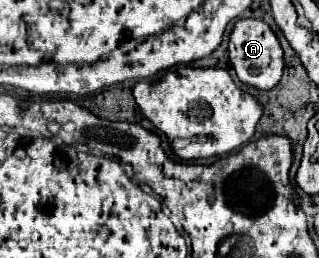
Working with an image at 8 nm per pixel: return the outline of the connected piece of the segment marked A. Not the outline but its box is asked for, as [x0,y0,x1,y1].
[228,18,284,90]

